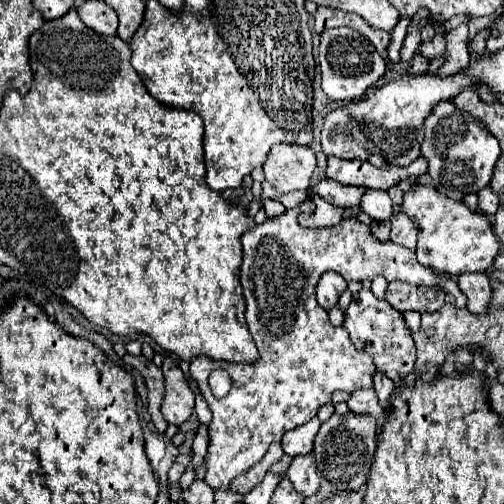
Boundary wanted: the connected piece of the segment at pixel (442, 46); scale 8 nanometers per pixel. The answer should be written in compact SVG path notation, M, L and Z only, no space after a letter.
M444 31L437 32L432 41L420 45L420 55L424 55L426 59L440 57L442 53L446 53L446 33Z

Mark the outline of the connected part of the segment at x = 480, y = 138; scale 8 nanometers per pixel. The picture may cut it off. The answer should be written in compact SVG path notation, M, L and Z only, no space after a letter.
M440 101L424 121L422 157L428 161L428 175L432 177L434 187L450 199L464 201L468 193L478 193L488 187L500 157L500 145L476 117L456 109L452 101Z

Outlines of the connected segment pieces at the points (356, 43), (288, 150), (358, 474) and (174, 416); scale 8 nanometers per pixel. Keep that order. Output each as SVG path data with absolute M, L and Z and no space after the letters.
M336 27L328 29L320 35L320 73L322 73L322 89L330 101L354 101L366 95L366 89L372 87L386 73L386 61L372 47L372 43L354 31L352 27Z
M274 145L266 163L266 181L280 193L308 189L316 169L316 155L302 145Z
M334 413L326 423L322 423L314 439L314 451L318 471L332 487L338 491L360 491L366 485L376 451L376 419L352 413L340 417Z
M164 357L162 373L166 379L166 395L162 401L162 415L172 425L182 425L194 407L194 391L190 389L182 369L170 359Z

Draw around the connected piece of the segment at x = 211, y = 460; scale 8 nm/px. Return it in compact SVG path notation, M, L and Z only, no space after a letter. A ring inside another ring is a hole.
M308 199L296 209L288 209L284 215L266 219L262 225L256 225L254 229L246 231L242 235L242 267L240 267L240 283L246 297L246 319L250 335L258 347L258 361L254 363L230 363L230 361L214 361L206 355L198 355L190 361L190 373L196 379L210 411L212 421L208 425L208 453L206 453L206 477L204 481L212 489L226 489L230 483L246 473L250 467L254 467L262 457L266 455L268 447L272 443L280 443L282 435L288 429L294 429L298 425L308 423L318 407L324 403L330 403L334 391L346 391L354 393L358 389L370 389L372 377L374 377L374 363L370 355L364 355L352 347L352 341L348 339L348 333L342 327L334 327L328 319L328 313L320 309L316 301L316 283L322 273L336 271L348 281L372 281L374 277L382 275L388 283L392 281L406 281L414 285L424 287L442 287L458 307L466 307L464 293L460 291L456 281L446 281L446 277L434 275L432 269L420 265L416 261L416 253L412 249L400 247L392 241L380 243L372 237L370 227L360 223L358 219L342 219L340 225L334 225L330 229L306 229L298 223L300 213L314 213L314 203ZM214 369L226 369L232 377L232 389L224 399L216 399L210 395L208 387L208 375Z

